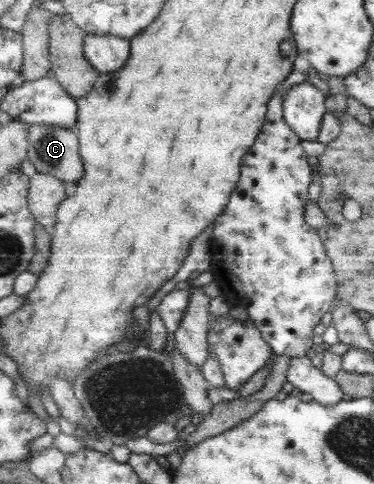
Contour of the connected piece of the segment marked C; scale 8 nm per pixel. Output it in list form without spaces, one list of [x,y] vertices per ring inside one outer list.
[[[30,125],[28,158],[37,168],[37,172],[60,178],[71,189],[79,186],[80,180],[86,175],[84,158],[80,155],[80,139],[77,130],[49,125]]]

